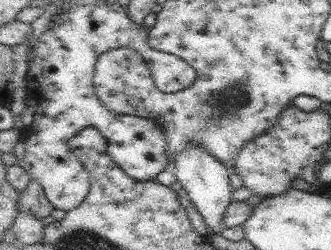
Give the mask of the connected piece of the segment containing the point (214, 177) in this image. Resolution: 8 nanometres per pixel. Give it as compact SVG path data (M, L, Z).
M191 143L176 160L173 168L178 181L188 192L189 198L194 202L196 208L205 218L205 222L213 230L213 233L219 234L225 230L226 214L234 202L235 188L231 184L232 168L228 167L218 156L203 146L203 143Z

